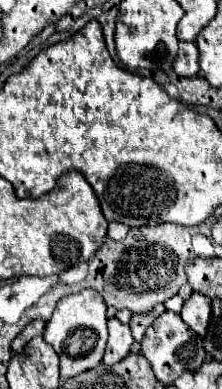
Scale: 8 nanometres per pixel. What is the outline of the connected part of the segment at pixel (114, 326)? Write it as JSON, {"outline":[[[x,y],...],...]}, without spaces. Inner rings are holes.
{"outline":[[[116,317],[108,321],[108,331],[110,331],[110,337],[108,337],[108,345],[102,361],[104,365],[112,367],[130,353],[130,345],[134,343],[134,339],[130,335],[130,327],[120,323]]]}

